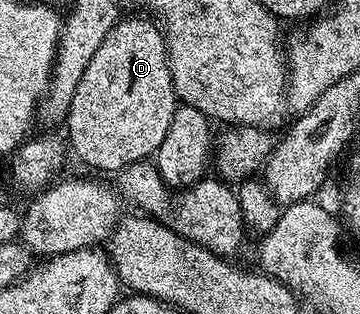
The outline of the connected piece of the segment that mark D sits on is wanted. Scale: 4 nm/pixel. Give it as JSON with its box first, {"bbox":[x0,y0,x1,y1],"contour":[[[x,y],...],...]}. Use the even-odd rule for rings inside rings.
{"bbox":[65,16,177,174],"contour":[[[143,16],[136,20],[120,19],[105,34],[105,42],[93,53],[85,74],[81,74],[81,82],[77,82],[77,91],[67,111],[65,136],[70,151],[79,155],[81,163],[99,172],[118,174],[125,166],[154,157],[161,142],[165,142],[165,134],[169,134],[169,122],[173,122],[177,97],[167,61],[167,41],[162,27],[154,19]]]}

